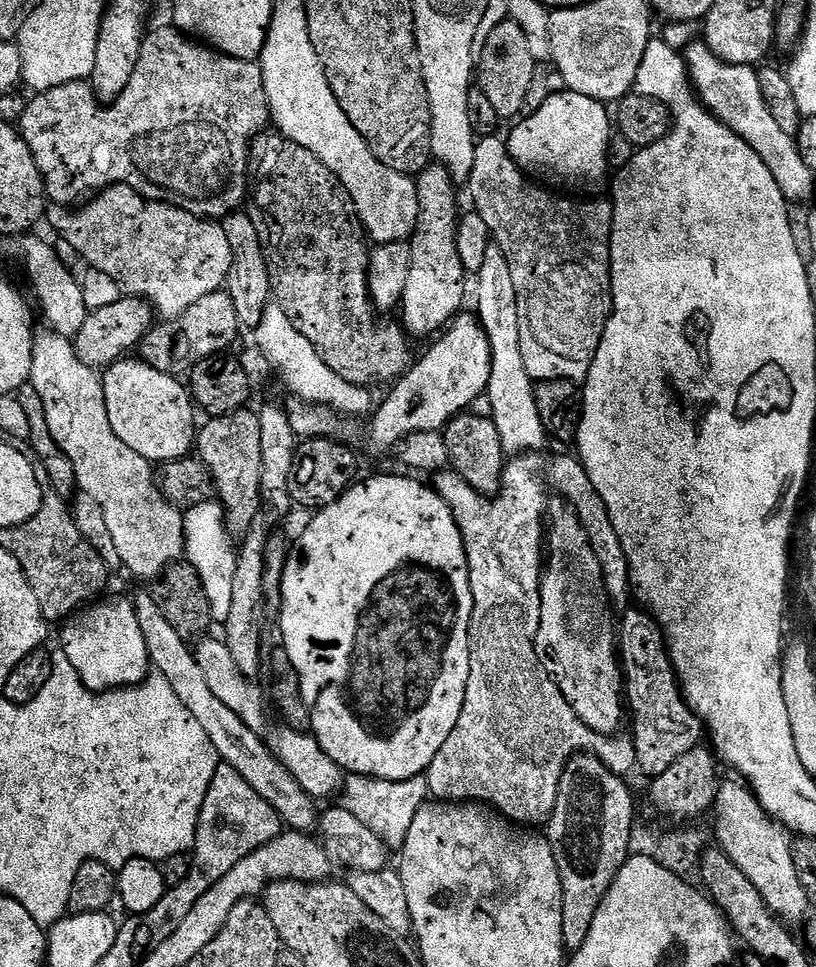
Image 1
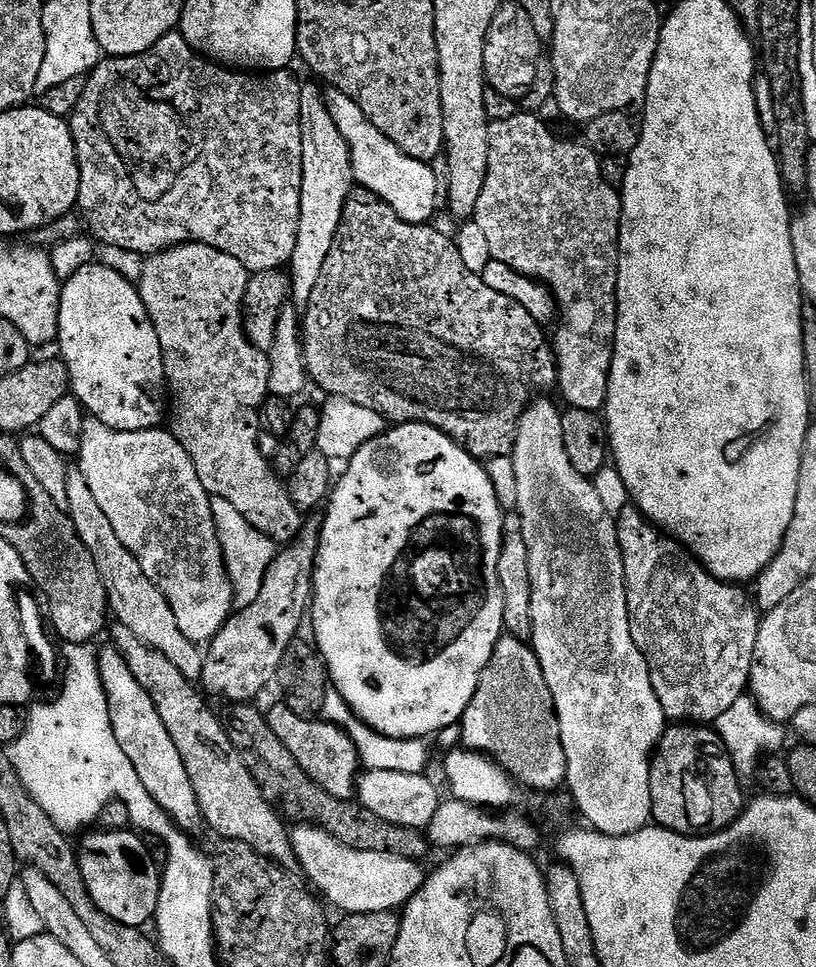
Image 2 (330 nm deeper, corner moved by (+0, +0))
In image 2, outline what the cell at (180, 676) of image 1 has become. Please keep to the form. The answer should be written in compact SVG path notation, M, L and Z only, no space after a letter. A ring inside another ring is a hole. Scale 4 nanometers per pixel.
M72 466L68 469L66 484L68 516L74 522L74 529L78 532L78 537L85 543L86 550L93 555L94 563L98 568L98 574L108 591L108 607L116 614L119 623L126 625L134 634L154 650L166 654L186 678L196 682L204 674L204 652L197 645L182 634L181 627L178 626L178 618L174 618L174 610L170 602L158 590L156 583L150 579L142 570L138 558L122 544L122 538L114 534L114 526L110 526L110 518L106 518L106 513L102 511L102 506L98 506L94 494L90 491L90 485L86 482L79 467Z

